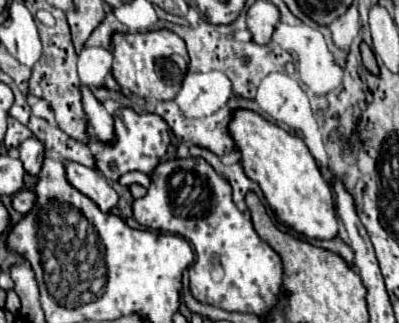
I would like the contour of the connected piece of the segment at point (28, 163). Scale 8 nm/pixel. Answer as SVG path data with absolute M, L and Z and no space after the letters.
M30 137L20 145L20 157L18 157L24 165L24 171L28 175L38 175L42 169L42 161L44 161L44 145Z

